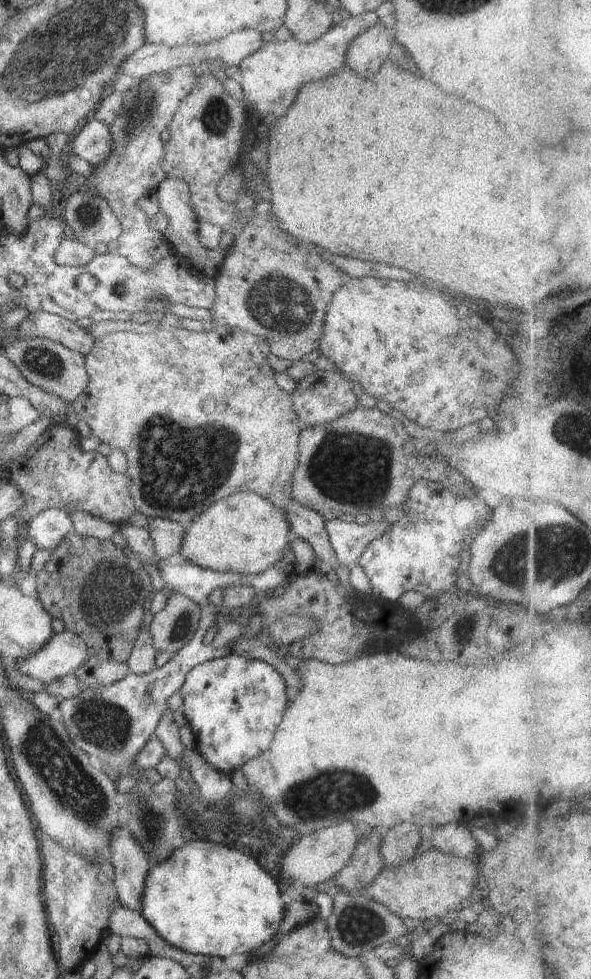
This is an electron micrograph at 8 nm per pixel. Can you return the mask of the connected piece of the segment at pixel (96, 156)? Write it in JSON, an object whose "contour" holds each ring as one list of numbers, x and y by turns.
{"contour":[[90,117,78,129,78,134,70,137,66,150,94,165,108,158,110,144,112,144,112,136,110,136,109,125]]}

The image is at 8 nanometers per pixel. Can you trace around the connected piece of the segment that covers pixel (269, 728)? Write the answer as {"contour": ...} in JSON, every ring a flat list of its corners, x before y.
{"contour":[[234,652,191,668,179,692,184,716,195,735,195,750,214,770,229,777,248,760,270,748,289,701,289,689,276,669,262,660,247,659]]}

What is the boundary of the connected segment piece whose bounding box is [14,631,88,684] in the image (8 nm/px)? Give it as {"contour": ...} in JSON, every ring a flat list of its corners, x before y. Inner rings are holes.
{"contour":[[71,631,54,633,52,638,28,658,14,661,23,674,46,684,72,675,87,658,86,642]]}

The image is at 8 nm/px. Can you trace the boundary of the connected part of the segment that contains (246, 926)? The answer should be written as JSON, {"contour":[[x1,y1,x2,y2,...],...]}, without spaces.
{"contour":[[192,840,184,847,174,849,164,862,156,862,149,869,144,880,142,915,172,946,196,955,225,959,232,954,254,952,272,940,284,918,284,897,274,877,243,850]]}

